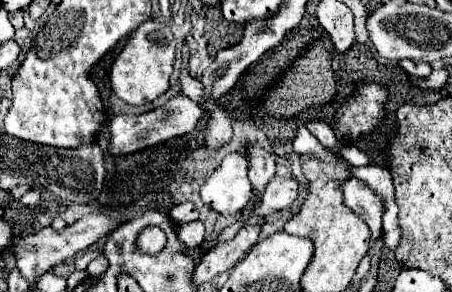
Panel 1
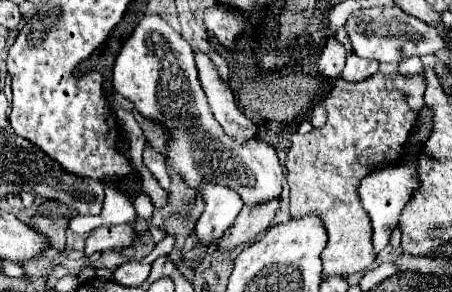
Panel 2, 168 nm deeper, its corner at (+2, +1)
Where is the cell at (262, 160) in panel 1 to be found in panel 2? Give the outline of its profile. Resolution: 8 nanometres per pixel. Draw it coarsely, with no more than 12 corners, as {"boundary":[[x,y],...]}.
{"boundary":[[194,49],[202,89],[216,121],[234,139],[258,127],[234,103],[208,55]]}

